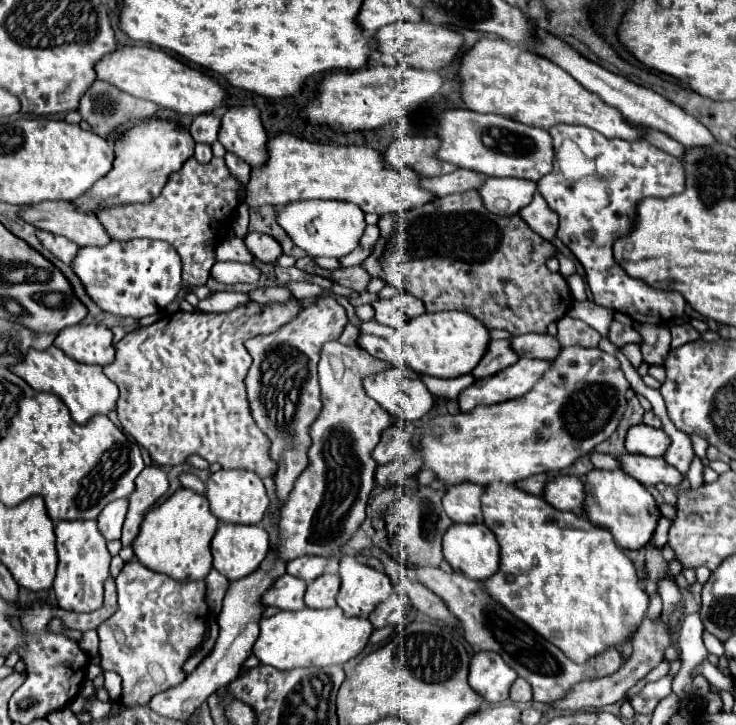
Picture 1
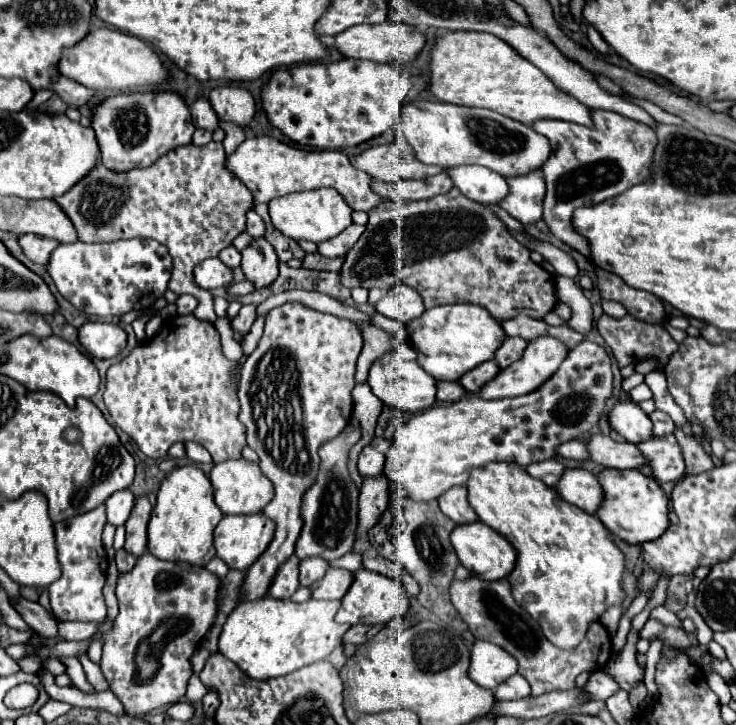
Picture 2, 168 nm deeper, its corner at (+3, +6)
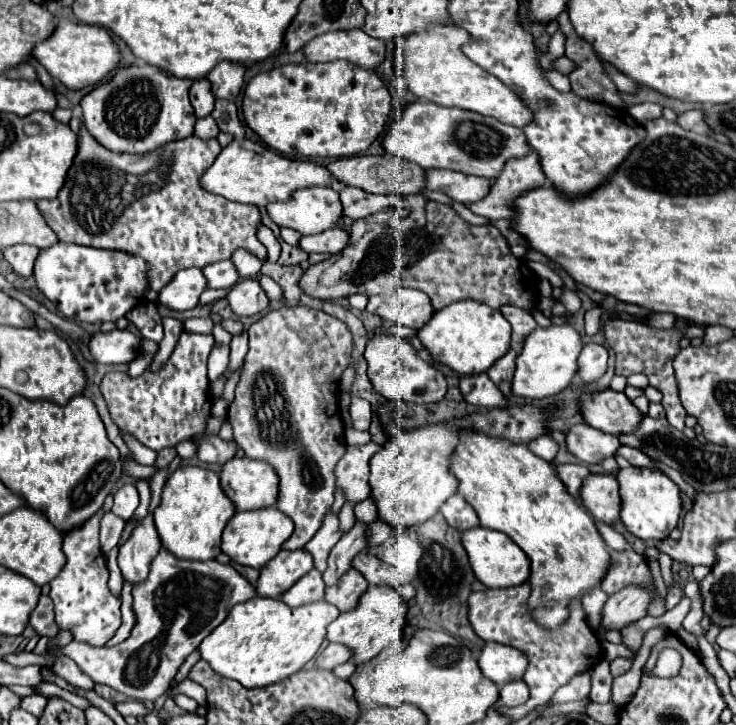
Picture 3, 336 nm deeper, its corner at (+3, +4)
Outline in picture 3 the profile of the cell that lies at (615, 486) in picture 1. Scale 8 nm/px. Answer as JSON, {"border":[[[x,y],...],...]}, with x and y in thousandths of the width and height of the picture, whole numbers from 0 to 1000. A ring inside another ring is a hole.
{"border":[[[852,644],[838,652],[844,683],[844,719],[852,732],[874,746],[895,746],[909,741],[925,710],[923,672],[898,650]]]}

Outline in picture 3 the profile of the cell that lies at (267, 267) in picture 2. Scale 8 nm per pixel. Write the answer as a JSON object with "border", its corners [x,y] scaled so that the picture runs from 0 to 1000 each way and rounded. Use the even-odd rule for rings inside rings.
{"border":[[[330,385],[327,390],[322,390],[311,407],[308,407],[311,418],[314,418],[314,426],[322,437],[330,437],[330,434],[346,434],[352,429],[357,429],[363,421],[365,421],[365,412],[363,412],[363,404],[355,399],[352,388],[349,385]]]}

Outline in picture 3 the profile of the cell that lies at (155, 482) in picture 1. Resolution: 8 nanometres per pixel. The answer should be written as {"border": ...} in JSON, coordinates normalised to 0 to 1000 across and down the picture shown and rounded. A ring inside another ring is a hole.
{"border":[[[200,710],[192,721],[183,724],[178,741],[167,754],[162,754],[162,782],[167,799],[186,804],[200,796],[202,777],[219,757],[219,743],[213,738],[208,710]]]}

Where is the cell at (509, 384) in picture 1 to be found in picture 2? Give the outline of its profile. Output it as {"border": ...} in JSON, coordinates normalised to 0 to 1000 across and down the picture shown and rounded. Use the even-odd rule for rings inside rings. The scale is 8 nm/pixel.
{"border":[[[730,465],[724,470],[716,473],[716,481],[711,487],[711,492],[692,503],[689,509],[681,509],[678,517],[656,531],[654,542],[645,542],[645,548],[656,548],[656,550],[681,550],[681,548],[702,548],[702,545],[713,545],[713,542],[721,542],[727,539],[730,534],[735,534],[754,512],[757,506],[762,503],[762,498],[768,498],[768,490],[773,487],[773,479],[768,479],[768,473],[760,473],[760,468],[751,468],[751,465]]]}

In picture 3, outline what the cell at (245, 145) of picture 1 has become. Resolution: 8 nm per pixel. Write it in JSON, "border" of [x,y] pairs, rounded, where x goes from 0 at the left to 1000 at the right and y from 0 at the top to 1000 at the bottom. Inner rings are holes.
{"border":[[[295,90],[295,95],[281,106],[287,112],[289,131],[295,137],[319,139],[330,120],[330,101],[333,95],[327,95],[327,90]]]}

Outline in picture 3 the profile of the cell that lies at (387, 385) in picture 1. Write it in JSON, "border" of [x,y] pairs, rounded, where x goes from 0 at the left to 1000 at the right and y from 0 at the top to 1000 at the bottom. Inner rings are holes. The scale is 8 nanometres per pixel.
{"border":[[[539,462],[504,465],[496,481],[496,498],[501,503],[499,514],[501,514],[507,537],[531,553],[556,553],[556,556],[583,559],[583,556],[599,553],[607,539],[607,526],[602,514],[594,512],[580,498],[569,495],[564,490],[564,481],[553,470],[545,470],[545,465]]]}

